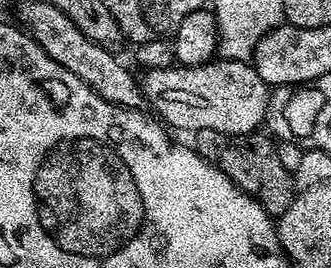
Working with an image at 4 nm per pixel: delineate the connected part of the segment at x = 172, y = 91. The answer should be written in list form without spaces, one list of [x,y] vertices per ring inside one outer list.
[[[213,59],[204,65],[177,63],[168,69],[145,69],[139,82],[145,102],[152,104],[151,112],[173,130],[255,133],[265,124],[268,115],[270,86],[248,61]]]

